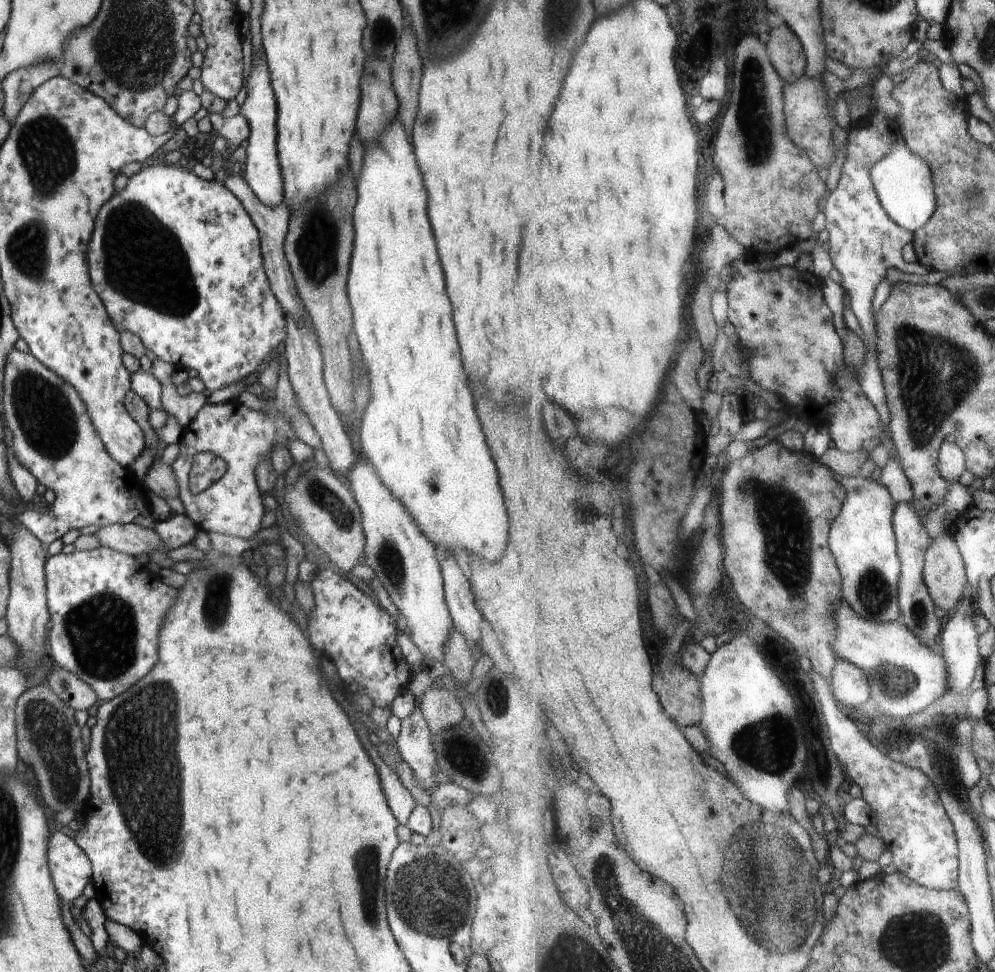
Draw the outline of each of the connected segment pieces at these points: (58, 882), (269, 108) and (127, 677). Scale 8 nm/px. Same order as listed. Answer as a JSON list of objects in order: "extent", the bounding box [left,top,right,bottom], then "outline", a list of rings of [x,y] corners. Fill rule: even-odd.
[{"extent":[46,831,92,906],"outline":[[[61,831],[50,836],[46,858],[59,898],[72,906],[72,902],[82,896],[84,888],[92,881],[91,860],[73,838]]]},{"extent":[239,55,284,206],"outline":[[[266,55],[253,56],[252,70],[246,80],[246,99],[239,106],[240,114],[248,121],[250,126],[249,144],[246,149],[246,167],[242,178],[248,184],[248,188],[254,192],[254,196],[264,206],[278,206],[284,200],[282,192],[282,174],[280,174],[280,161],[276,150],[276,118],[278,118],[278,105],[272,85],[270,84],[270,72],[266,64]]]},{"extent":[44,546,179,700],"outline":[[[101,546],[91,551],[60,552],[44,564],[47,607],[50,611],[50,659],[89,684],[100,700],[124,694],[158,662],[158,638],[164,614],[172,610],[179,589],[165,584],[159,574],[140,564],[132,555]]]}]

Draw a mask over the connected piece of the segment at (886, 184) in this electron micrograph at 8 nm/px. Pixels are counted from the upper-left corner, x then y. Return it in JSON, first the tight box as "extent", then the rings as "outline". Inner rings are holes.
{"extent":[871,132,938,232],"outline":[[[895,132],[894,152],[888,154],[878,166],[874,167],[871,176],[874,178],[878,198],[883,201],[886,212],[900,225],[912,232],[918,232],[926,226],[936,214],[938,195],[932,167],[920,156],[910,150],[901,132]]]}

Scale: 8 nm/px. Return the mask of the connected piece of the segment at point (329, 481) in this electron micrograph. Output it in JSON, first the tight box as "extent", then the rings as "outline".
{"extent":[284,458,366,572],"outline":[[[314,458],[303,462],[296,482],[286,487],[284,500],[291,516],[298,520],[300,530],[313,540],[322,552],[328,554],[337,568],[352,572],[356,565],[362,564],[366,542],[360,508],[348,483],[338,478],[329,467],[320,468]]]}

